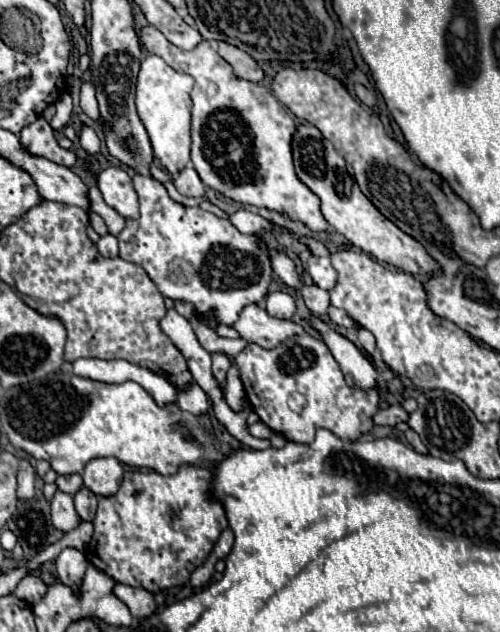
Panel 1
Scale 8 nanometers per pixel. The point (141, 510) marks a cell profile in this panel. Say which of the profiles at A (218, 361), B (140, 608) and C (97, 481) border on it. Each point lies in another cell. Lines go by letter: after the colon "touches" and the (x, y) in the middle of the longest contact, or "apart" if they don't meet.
A: apart
B: touches (136, 587)
C: touches (117, 489)

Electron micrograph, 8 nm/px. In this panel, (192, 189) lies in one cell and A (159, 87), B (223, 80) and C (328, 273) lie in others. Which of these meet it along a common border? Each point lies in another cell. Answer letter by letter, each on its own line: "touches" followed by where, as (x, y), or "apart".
A: touches (182, 170)
B: touches (198, 174)
C: apart

